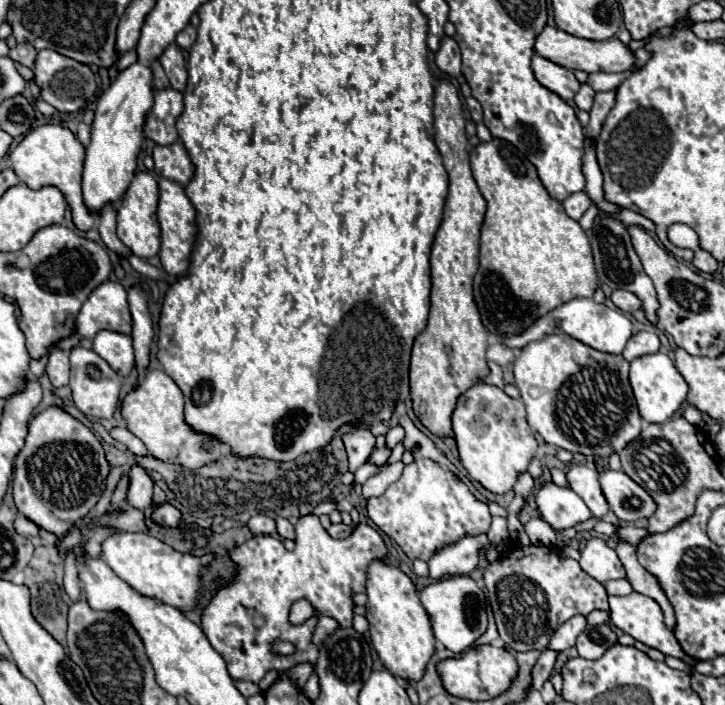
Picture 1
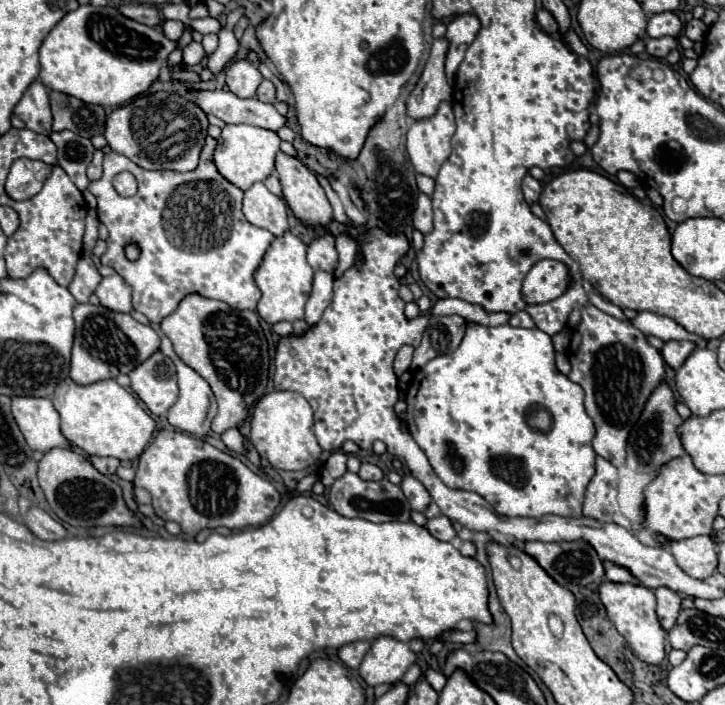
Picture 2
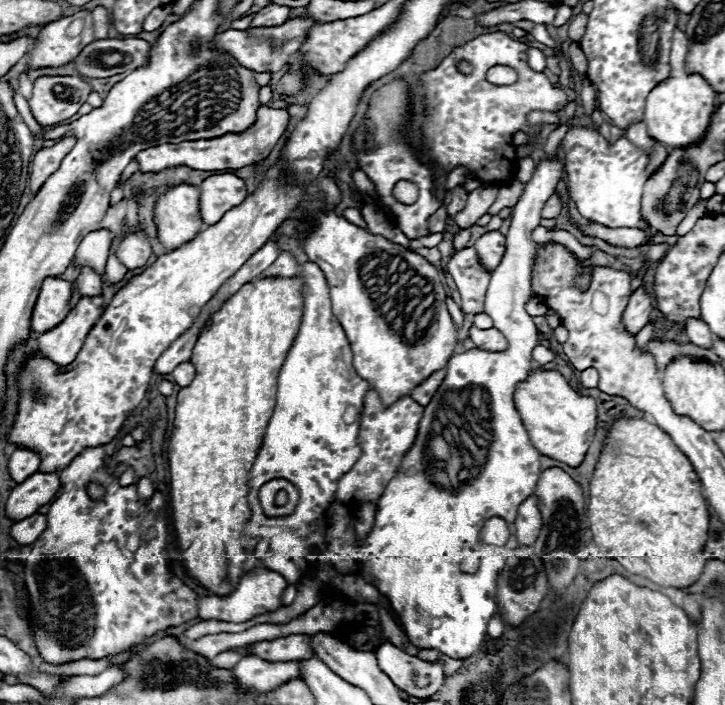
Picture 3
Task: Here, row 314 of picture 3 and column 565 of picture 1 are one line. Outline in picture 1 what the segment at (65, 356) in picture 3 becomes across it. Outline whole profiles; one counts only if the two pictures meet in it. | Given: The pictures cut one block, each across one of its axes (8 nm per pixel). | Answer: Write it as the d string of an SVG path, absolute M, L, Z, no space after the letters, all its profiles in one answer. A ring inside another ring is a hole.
M536 54L532 58L532 70L538 78L538 82L542 86L546 86L548 90L556 92L562 100L572 100L576 90L580 88L580 82L576 82L576 76L572 70L554 64L546 58L540 58L540 54Z

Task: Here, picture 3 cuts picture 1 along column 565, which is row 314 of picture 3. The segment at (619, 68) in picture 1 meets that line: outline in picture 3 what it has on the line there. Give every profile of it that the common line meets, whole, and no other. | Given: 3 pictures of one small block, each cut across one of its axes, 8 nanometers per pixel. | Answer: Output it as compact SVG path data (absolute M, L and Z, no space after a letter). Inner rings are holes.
M48 276L42 282L38 300L34 304L32 312L32 330L34 332L46 332L54 326L58 326L70 312L70 282L62 278Z

